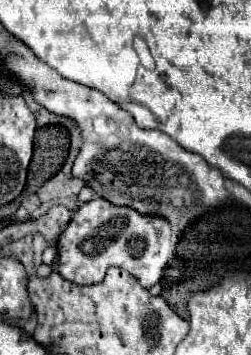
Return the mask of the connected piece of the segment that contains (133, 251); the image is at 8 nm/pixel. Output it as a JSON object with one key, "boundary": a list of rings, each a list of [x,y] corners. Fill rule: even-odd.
{"boundary":[[[95,197],[75,213],[67,229],[61,233],[57,243],[57,271],[67,281],[91,285],[103,281],[105,271],[115,265],[129,271],[145,289],[149,289],[161,279],[163,269],[175,253],[171,235],[173,229],[165,219],[145,217],[131,207],[115,207],[101,197]],[[95,229],[99,229],[97,235],[93,233]]]}

